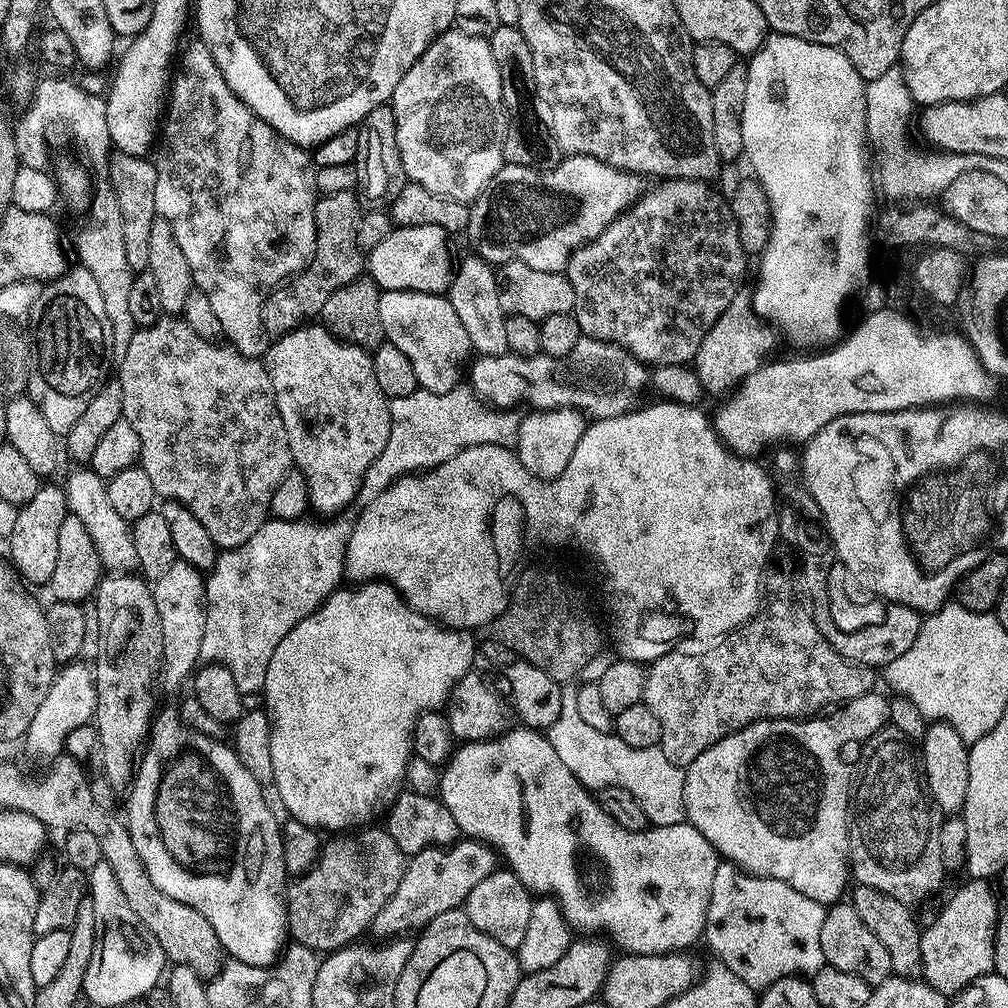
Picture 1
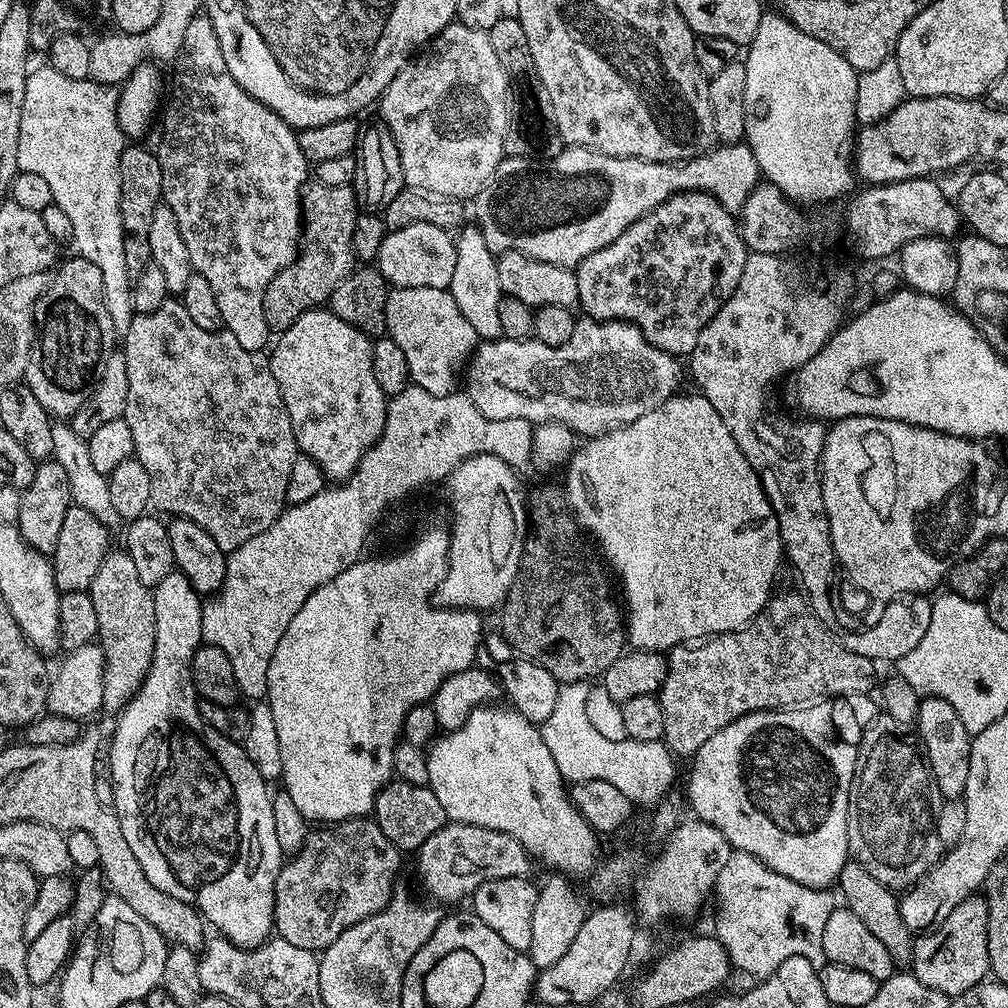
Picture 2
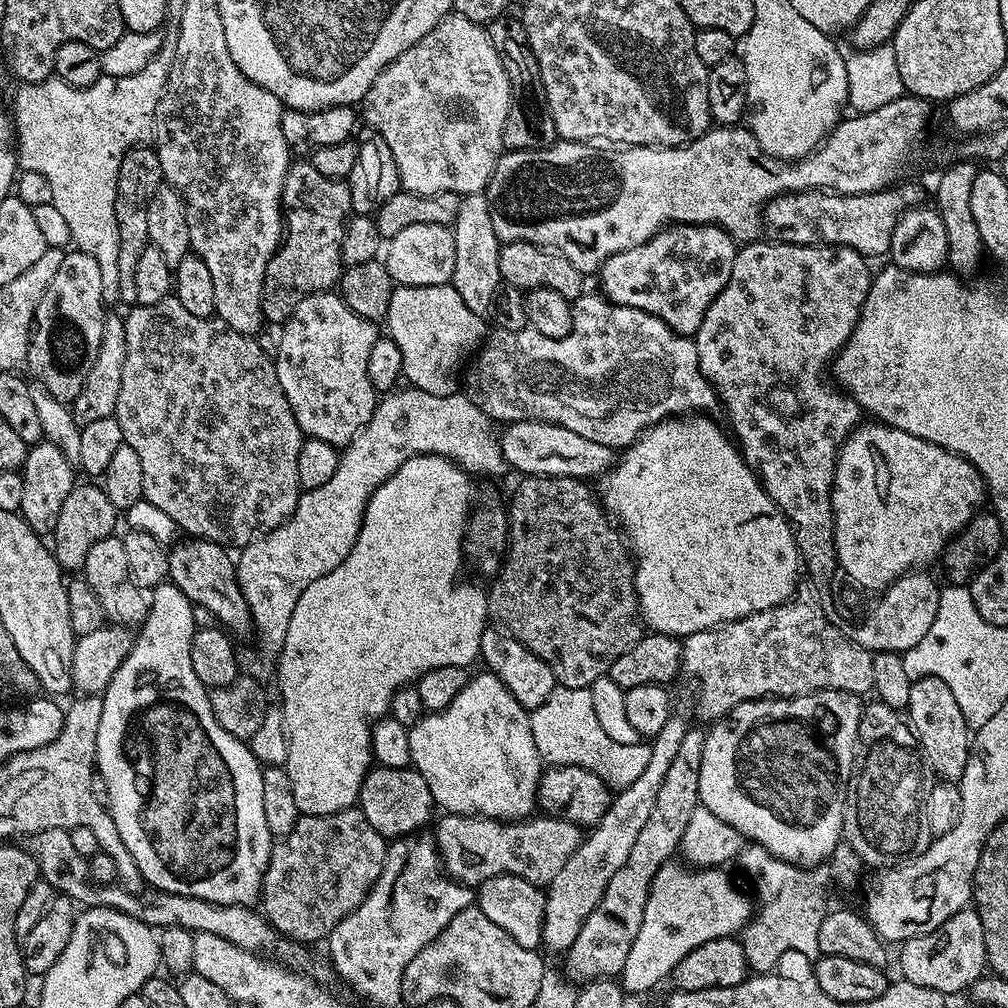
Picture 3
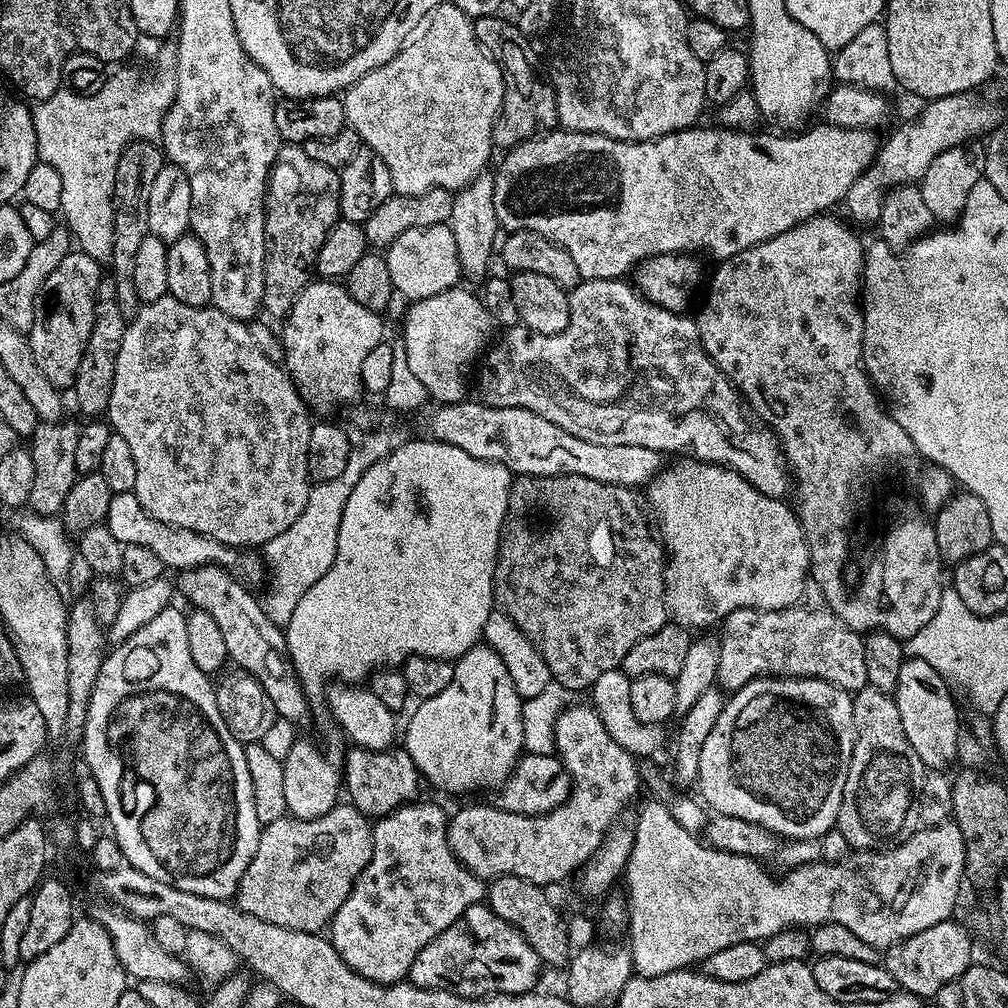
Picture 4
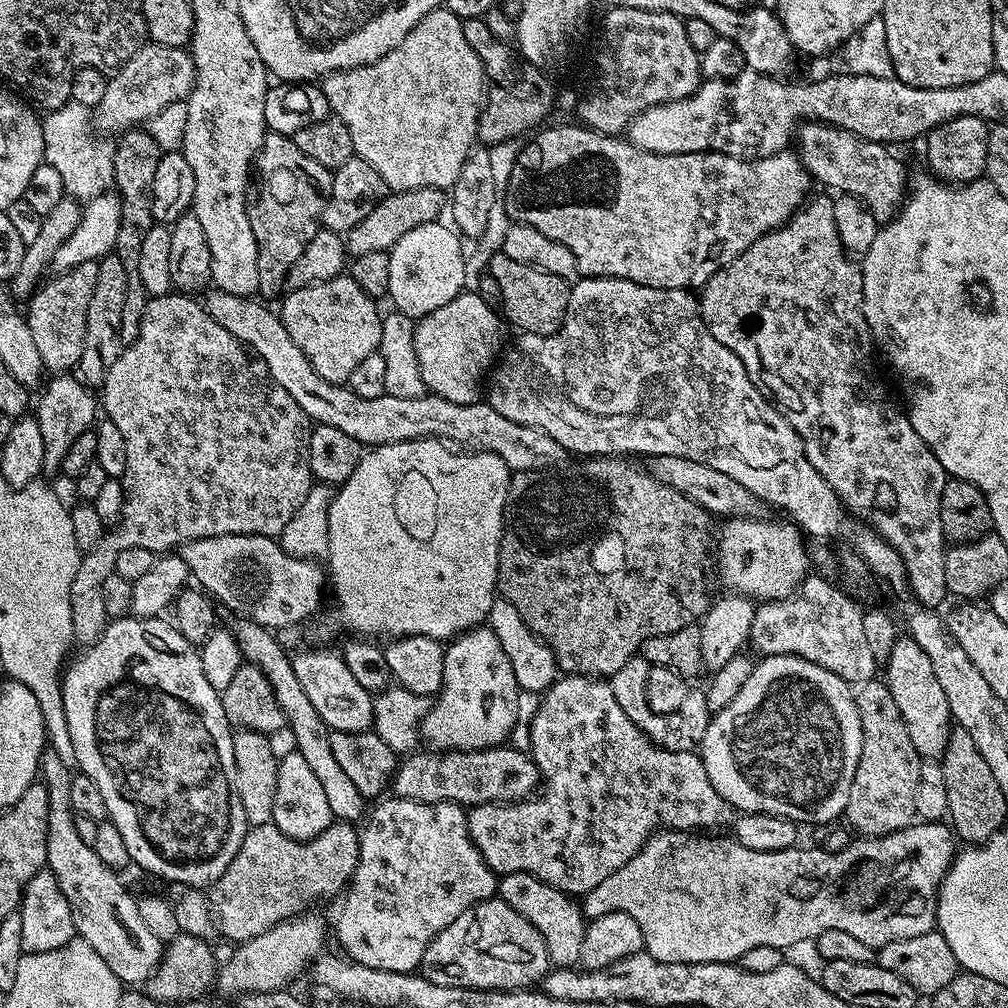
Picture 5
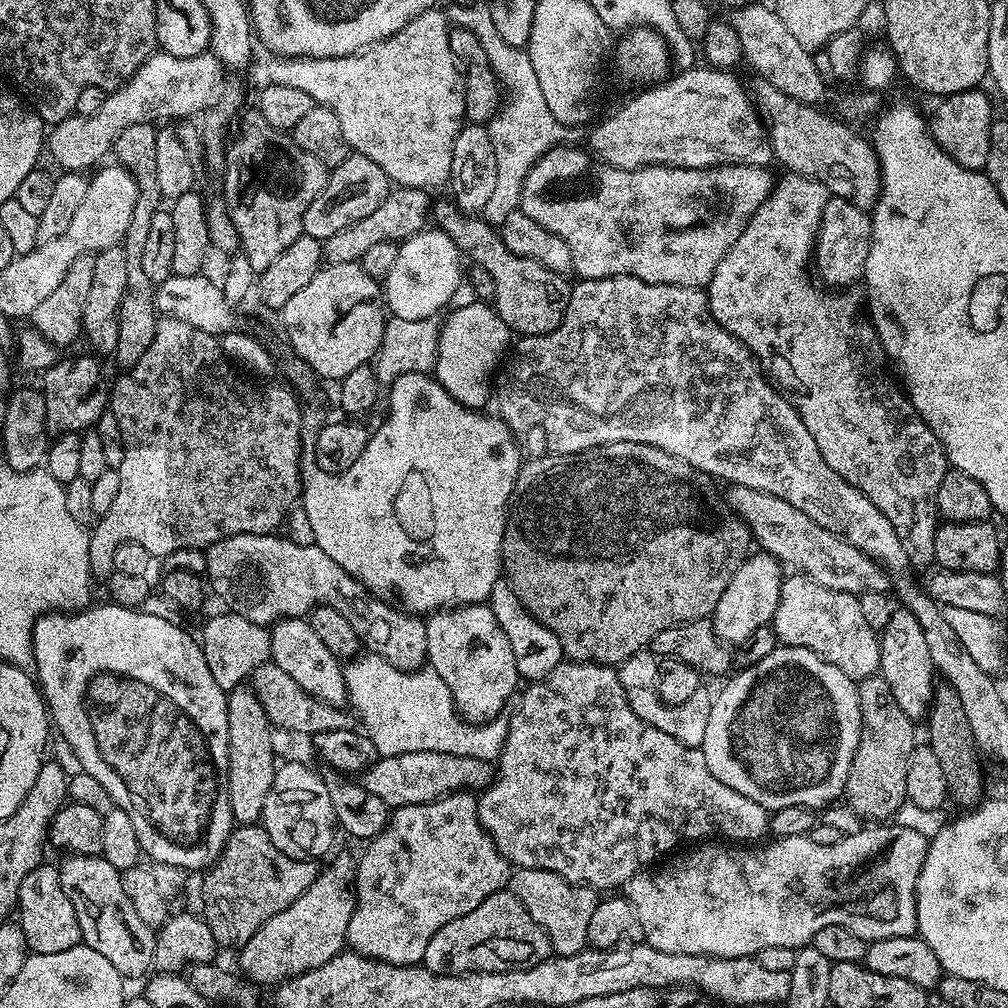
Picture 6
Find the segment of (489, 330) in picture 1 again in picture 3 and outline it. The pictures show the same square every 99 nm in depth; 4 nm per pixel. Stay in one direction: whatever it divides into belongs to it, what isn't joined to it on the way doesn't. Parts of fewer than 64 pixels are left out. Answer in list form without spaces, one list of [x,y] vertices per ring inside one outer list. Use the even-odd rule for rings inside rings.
[[[470,192],[461,199],[458,218],[451,225],[454,234],[454,274],[450,281],[452,287],[462,294],[462,302],[484,318],[493,311],[497,292],[502,287],[498,270],[500,241],[494,234],[494,222],[490,222],[490,206],[484,192]]]

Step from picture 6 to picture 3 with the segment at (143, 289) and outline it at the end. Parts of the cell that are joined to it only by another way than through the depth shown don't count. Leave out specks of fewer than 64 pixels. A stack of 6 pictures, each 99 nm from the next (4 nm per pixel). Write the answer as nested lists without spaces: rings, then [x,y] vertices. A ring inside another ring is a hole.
[[[133,146],[122,158],[118,166],[118,182],[114,198],[114,218],[118,218],[118,294],[128,306],[136,304],[134,273],[142,250],[150,247],[150,229],[147,215],[150,211],[150,198],[162,187],[164,175],[158,162],[158,154],[152,146]],[[148,147],[148,148],[144,148]]]

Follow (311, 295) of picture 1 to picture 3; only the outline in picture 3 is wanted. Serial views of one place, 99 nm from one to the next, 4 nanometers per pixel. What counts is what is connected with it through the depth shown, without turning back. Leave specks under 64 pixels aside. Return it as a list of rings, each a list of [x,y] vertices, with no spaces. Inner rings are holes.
[[[311,162],[293,163],[284,179],[283,211],[286,213],[286,227],[279,248],[270,258],[266,266],[266,274],[262,282],[262,310],[264,319],[270,325],[283,325],[284,321],[294,314],[296,304],[302,302],[315,292],[326,292],[335,289],[340,283],[340,274],[346,265],[342,258],[342,238],[346,234],[346,226],[353,215],[352,192],[348,189],[348,180],[326,178],[326,174],[314,170]]]

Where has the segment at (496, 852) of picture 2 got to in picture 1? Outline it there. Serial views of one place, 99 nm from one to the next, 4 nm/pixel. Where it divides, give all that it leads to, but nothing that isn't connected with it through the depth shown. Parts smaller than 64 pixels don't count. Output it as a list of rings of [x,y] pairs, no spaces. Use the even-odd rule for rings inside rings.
[[[461,838],[446,848],[427,848],[414,854],[404,865],[402,882],[398,882],[394,898],[378,910],[378,918],[374,918],[370,929],[371,935],[380,936],[376,938],[387,942],[412,934],[408,932],[419,933],[431,920],[438,918],[438,914],[461,907],[470,890],[497,868],[497,853],[481,840],[471,838]]]

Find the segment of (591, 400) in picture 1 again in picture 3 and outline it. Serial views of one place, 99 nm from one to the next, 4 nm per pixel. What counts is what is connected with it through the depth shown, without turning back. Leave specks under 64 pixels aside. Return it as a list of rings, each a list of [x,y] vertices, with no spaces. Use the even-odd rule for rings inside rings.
[[[585,294],[585,295],[579,296],[577,298],[577,300],[572,301],[572,329],[570,330],[570,334],[566,334],[566,338],[562,338],[561,340],[555,340],[554,338],[546,338],[542,334],[538,334],[535,330],[533,330],[532,328],[529,328],[529,327],[524,328],[520,332],[505,332],[503,330],[493,331],[493,333],[494,333],[493,336],[491,333],[491,335],[489,335],[487,337],[487,339],[485,339],[483,341],[482,347],[479,349],[478,355],[475,357],[475,360],[476,359],[477,360],[476,360],[476,365],[474,365],[472,368],[472,373],[470,373],[469,376],[467,373],[467,376],[466,376],[466,384],[467,384],[467,380],[468,380],[468,388],[466,388],[467,395],[472,397],[472,401],[476,403],[476,405],[478,406],[478,410],[482,410],[483,412],[485,412],[486,415],[489,416],[489,418],[491,418],[493,421],[496,421],[496,422],[499,422],[499,420],[504,420],[503,422],[511,422],[514,420],[548,420],[550,423],[557,424],[558,426],[562,426],[563,428],[565,426],[576,426],[576,428],[578,428],[578,426],[582,426],[582,425],[580,425],[580,422],[582,422],[582,412],[588,412],[588,414],[590,414],[590,416],[596,416],[596,410],[598,410],[598,408],[600,408],[600,410],[604,410],[604,412],[608,412],[608,416],[616,416],[616,414],[624,414],[624,412],[626,412],[626,410],[632,410],[632,408],[636,408],[636,410],[638,410],[638,408],[642,408],[642,410],[646,410],[646,408],[650,408],[650,400],[652,400],[652,378],[660,378],[660,380],[664,380],[664,378],[666,378],[666,376],[664,376],[664,374],[666,374],[666,372],[668,372],[668,370],[656,370],[656,368],[658,368],[658,366],[648,366],[648,370],[646,370],[646,366],[644,366],[644,364],[650,364],[650,362],[654,362],[654,364],[656,364],[656,362],[658,362],[658,364],[664,364],[664,366],[668,366],[668,368],[670,368],[670,372],[674,372],[674,384],[684,384],[684,390],[682,390],[682,392],[684,392],[684,394],[688,394],[688,400],[690,400],[690,398],[692,398],[692,414],[696,414],[696,413],[708,414],[713,411],[711,409],[712,407],[714,407],[714,406],[717,407],[718,401],[716,398],[716,392],[710,386],[710,382],[700,372],[700,367],[698,366],[698,356],[696,354],[695,339],[692,339],[692,338],[689,338],[686,336],[680,336],[676,332],[672,332],[670,330],[670,326],[666,326],[666,322],[662,322],[656,316],[651,316],[650,314],[646,314],[642,310],[638,310],[637,308],[631,308],[630,306],[618,306],[617,304],[611,304],[610,301],[604,299],[603,295],[600,295],[600,294],[595,294],[595,295],[596,296],[591,296],[591,294]],[[628,372],[632,372],[632,374],[636,374],[636,376],[640,376],[640,374],[642,374],[642,376],[646,376],[646,374],[648,374],[648,376],[652,376],[652,378],[650,378],[650,380],[648,380],[648,382],[646,382],[646,380],[642,380],[642,382],[638,382],[638,380],[632,380],[632,374],[628,374]],[[582,396],[584,396],[584,398],[588,398],[588,400],[592,400],[592,404],[590,404],[590,406],[588,406],[588,408],[586,408],[586,406],[584,406],[584,404],[588,404],[588,402],[582,402],[582,400],[580,400],[580,398],[582,398]]]

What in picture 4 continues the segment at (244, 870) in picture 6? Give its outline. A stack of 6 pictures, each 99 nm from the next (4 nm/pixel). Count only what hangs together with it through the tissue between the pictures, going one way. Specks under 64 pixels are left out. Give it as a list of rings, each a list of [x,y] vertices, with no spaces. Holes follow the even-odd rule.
[[[351,802],[337,803],[335,808],[331,808],[326,814],[322,814],[322,818],[314,818],[313,820],[297,820],[289,815],[283,816],[278,818],[278,822],[270,822],[261,827],[260,837],[258,838],[258,850],[254,850],[254,858],[250,862],[246,874],[240,880],[234,903],[237,908],[241,908],[246,914],[257,916],[262,922],[270,922],[274,926],[282,926],[286,930],[323,933],[331,925],[334,914],[338,914],[338,906],[342,906],[342,902],[346,902],[346,898],[351,894],[356,880],[362,874],[362,870],[366,870],[371,857],[372,824],[369,817],[362,815]]]

